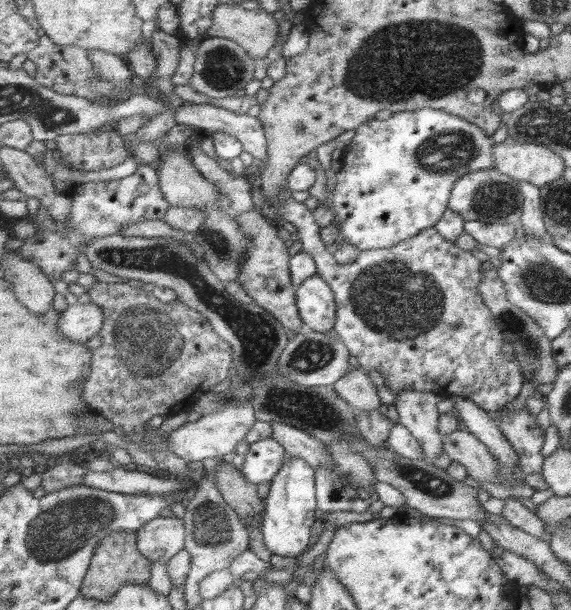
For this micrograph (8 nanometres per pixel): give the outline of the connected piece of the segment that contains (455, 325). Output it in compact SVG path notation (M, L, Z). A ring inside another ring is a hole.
M284 197L284 202L279 208L281 221L288 221L297 226L298 236L304 245L304 251L313 255L318 265L318 274L321 275L334 288L338 300L338 320L334 330L340 335L340 340L350 348L352 355L358 359L361 366L367 371L377 370L385 378L385 385L397 395L405 389L415 389L421 392L432 392L449 398L451 394L461 395L474 400L481 408L488 410L491 414L506 408L508 404L515 400L519 394L523 383L524 376L520 371L520 364L516 361L515 355L507 348L507 341L502 332L502 326L498 324L498 318L493 314L493 310L484 299L482 288L484 274L483 263L473 252L460 248L457 244L445 240L439 233L437 227L429 228L423 231L419 236L411 238L395 248L376 249L371 251L363 251L359 259L352 264L340 264L337 261L336 254L329 252L327 244L322 238L322 227L317 223L314 210L307 208L303 202L297 202L295 198Z

